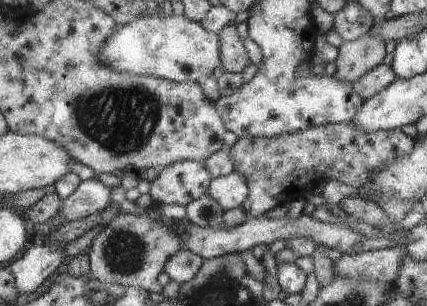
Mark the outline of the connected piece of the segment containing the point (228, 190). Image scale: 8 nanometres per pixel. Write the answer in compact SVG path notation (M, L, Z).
M231 172L231 174L221 176L221 178L211 178L206 193L225 212L241 207L245 197L249 194L249 186L245 186L245 180L241 176Z

